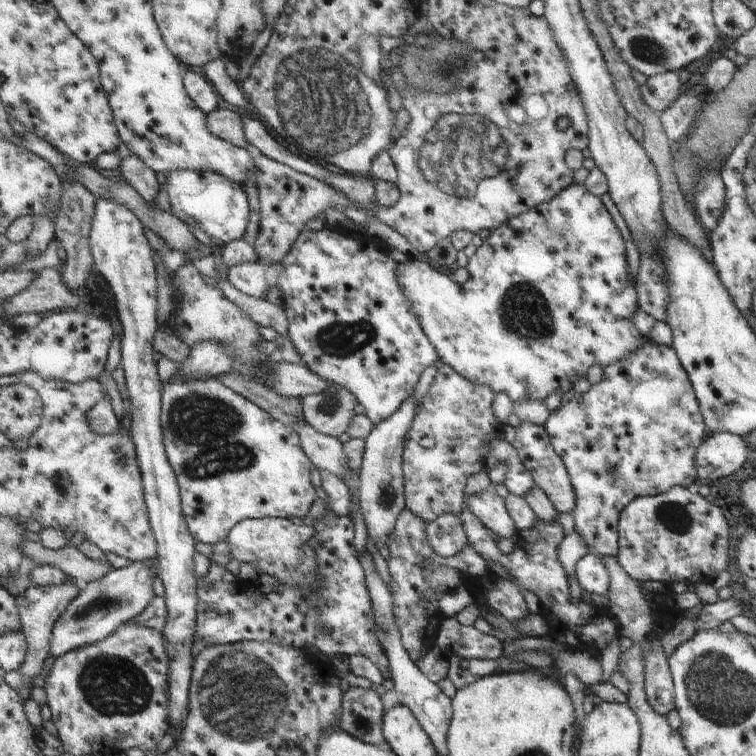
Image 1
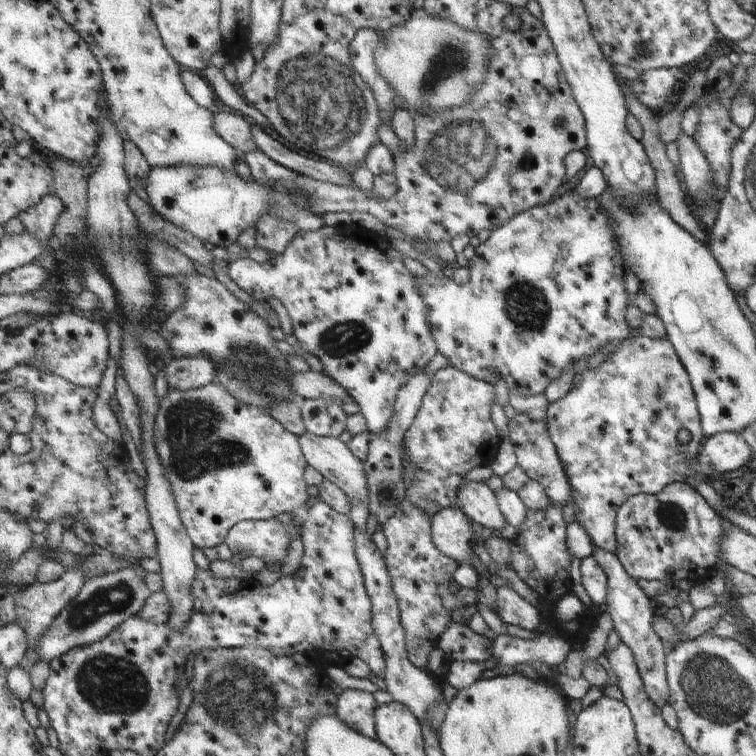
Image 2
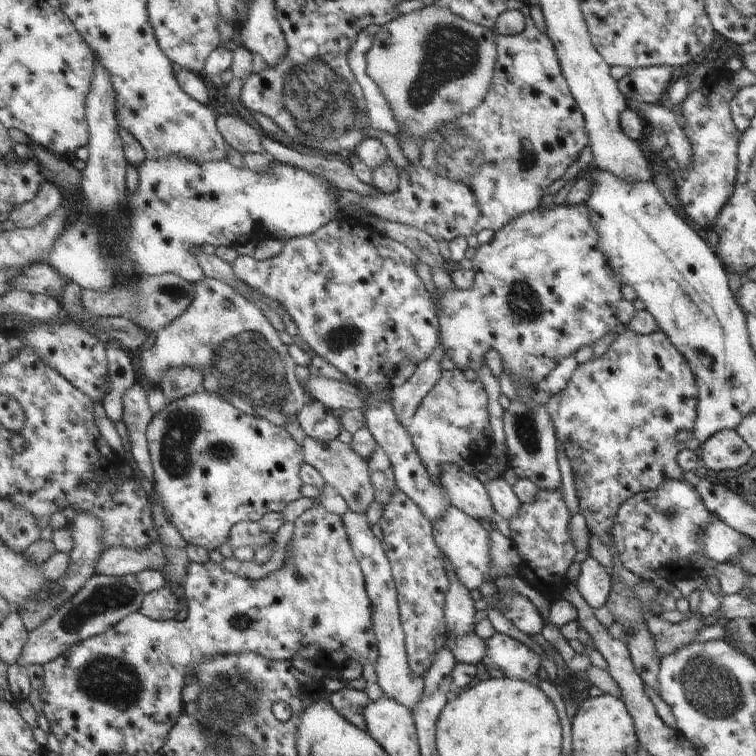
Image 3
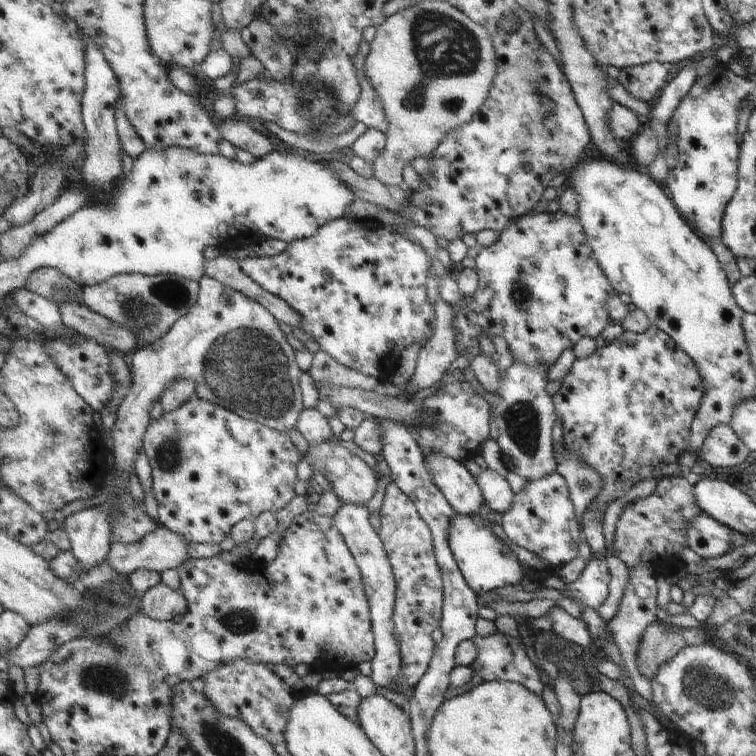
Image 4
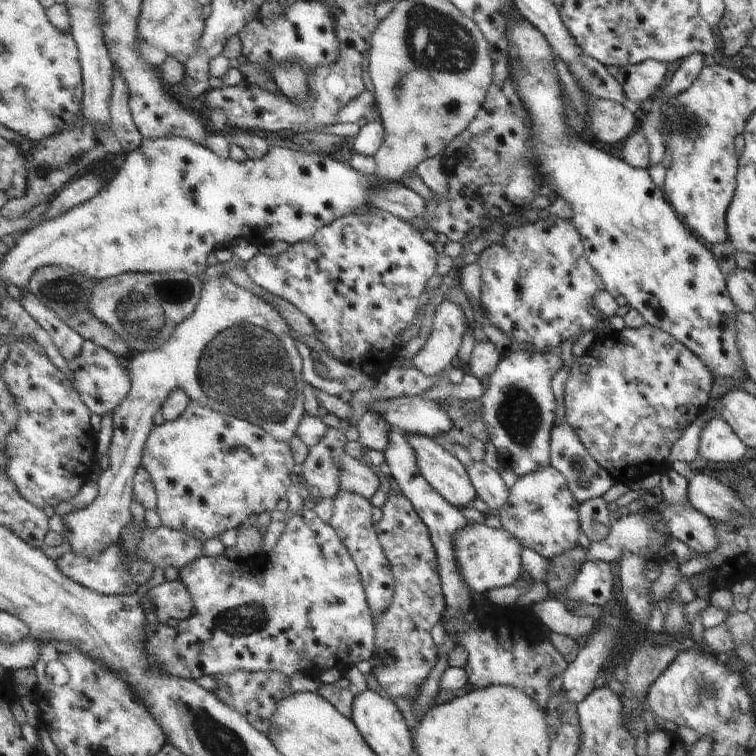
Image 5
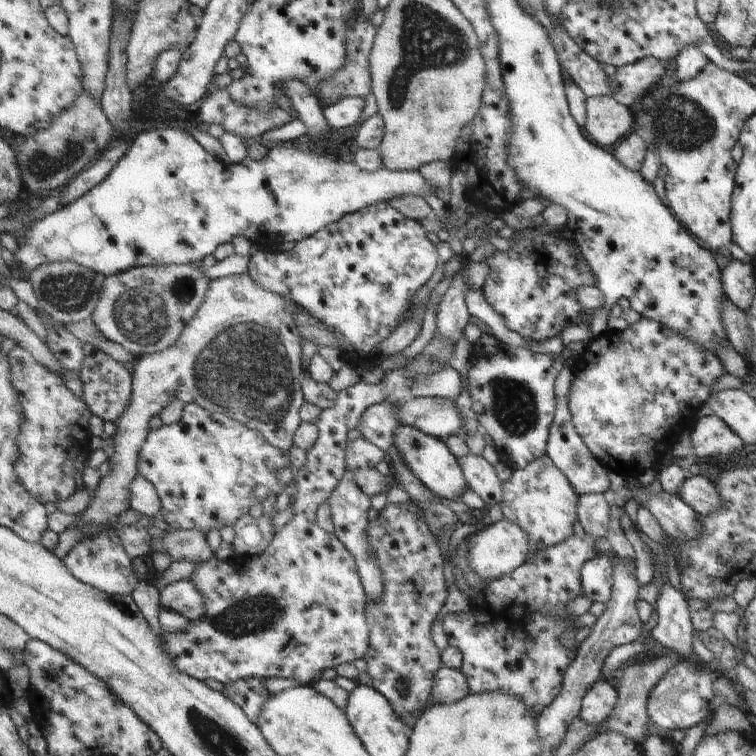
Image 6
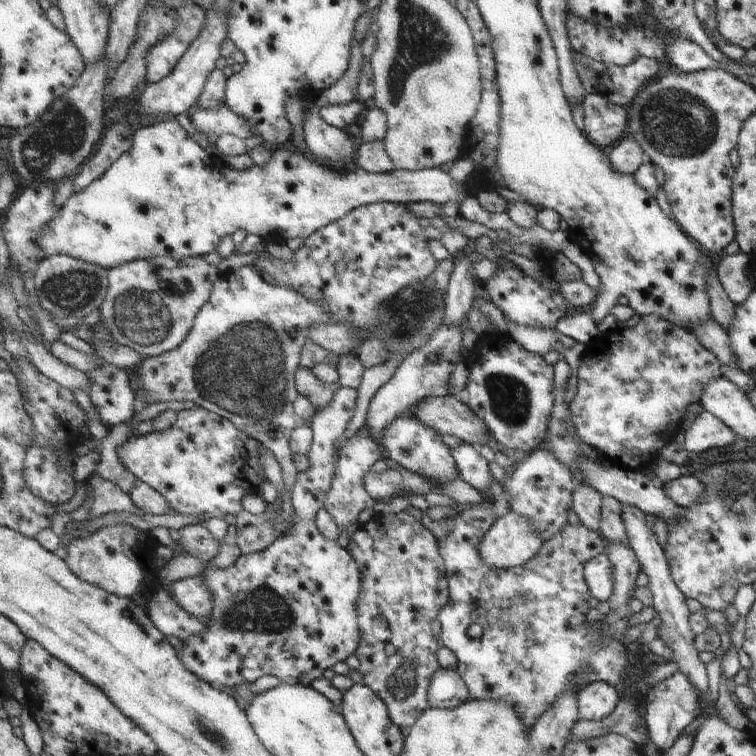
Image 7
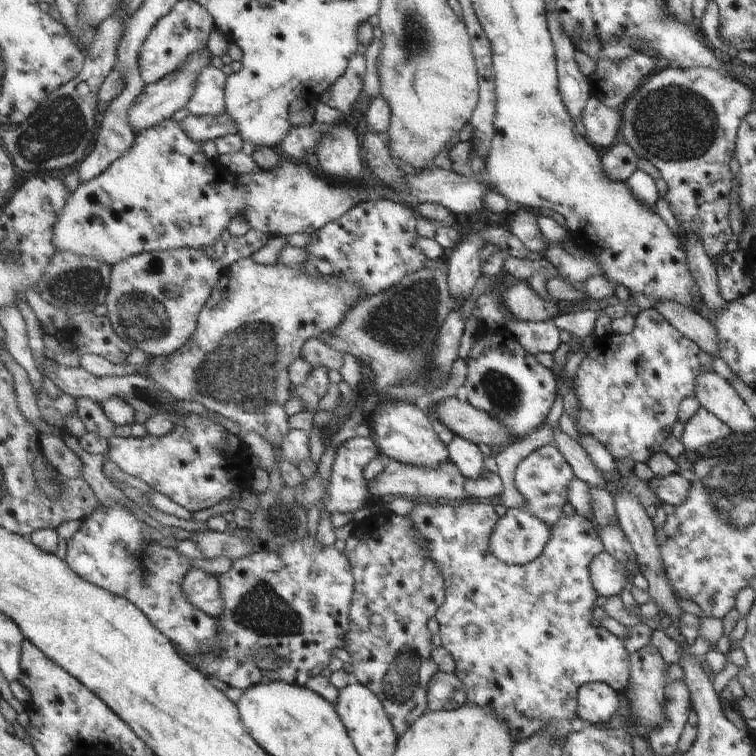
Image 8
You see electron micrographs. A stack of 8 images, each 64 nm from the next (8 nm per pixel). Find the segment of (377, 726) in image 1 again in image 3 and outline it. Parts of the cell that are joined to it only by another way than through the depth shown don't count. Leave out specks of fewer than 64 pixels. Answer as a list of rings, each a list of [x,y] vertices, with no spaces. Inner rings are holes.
[[[343,689],[332,693],[330,700],[343,718],[349,719],[349,722],[355,724],[357,728],[369,732],[365,720],[365,708],[371,704],[371,698],[367,693],[355,689]]]

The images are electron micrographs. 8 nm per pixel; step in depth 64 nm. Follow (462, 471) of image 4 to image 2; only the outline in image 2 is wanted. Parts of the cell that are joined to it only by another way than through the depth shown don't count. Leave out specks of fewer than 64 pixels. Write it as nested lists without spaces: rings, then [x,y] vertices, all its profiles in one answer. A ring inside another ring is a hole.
[[[468,482],[459,488],[460,509],[481,527],[491,529],[500,536],[505,524],[510,524],[501,512],[496,493],[485,483]]]

